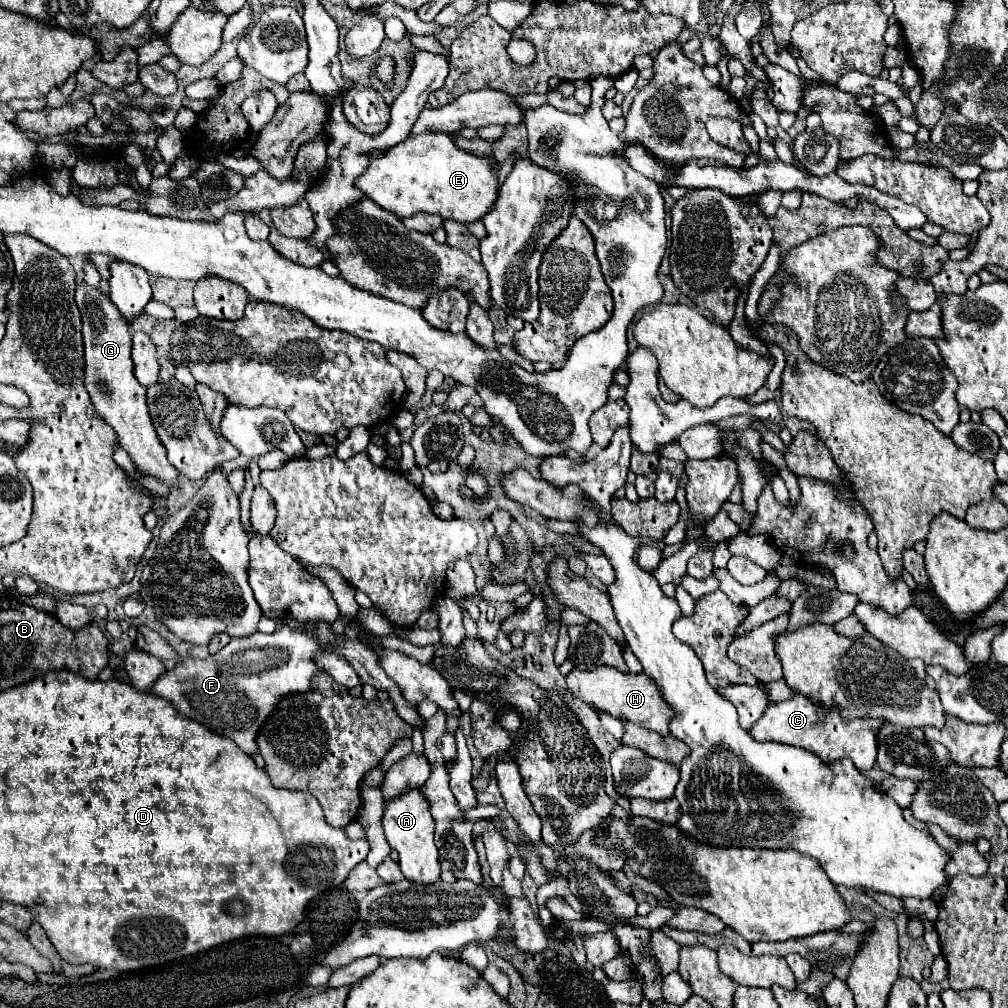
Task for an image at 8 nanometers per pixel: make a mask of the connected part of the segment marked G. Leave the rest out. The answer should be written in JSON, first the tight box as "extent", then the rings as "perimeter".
{"extent":[75,282,177,486],"perimeter":[[[79,282],[75,288],[75,302],[83,316],[83,342],[85,342],[85,388],[95,404],[97,414],[117,432],[121,448],[133,458],[143,474],[175,486],[177,470],[169,464],[165,446],[159,442],[147,410],[147,390],[133,376],[131,360],[131,330],[123,322],[115,304],[99,288]]]}

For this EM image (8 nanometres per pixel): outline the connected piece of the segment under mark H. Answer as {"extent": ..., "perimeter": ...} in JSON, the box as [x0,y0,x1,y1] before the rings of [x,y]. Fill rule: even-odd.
{"extent":[567,666,671,736],"perimeter":[[[599,666],[591,672],[573,668],[567,676],[567,688],[575,698],[585,702],[597,712],[611,714],[619,720],[635,722],[647,730],[659,732],[663,736],[669,734],[669,718],[671,708],[665,704],[665,700],[659,696],[659,688],[653,684],[651,678],[645,674],[623,674],[611,666]]]}

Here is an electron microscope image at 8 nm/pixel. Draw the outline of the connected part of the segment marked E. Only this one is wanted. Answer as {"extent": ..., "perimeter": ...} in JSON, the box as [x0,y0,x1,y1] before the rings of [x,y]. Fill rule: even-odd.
{"extent":[355,132,497,224],"perimeter":[[[427,132],[423,136],[409,136],[405,142],[389,148],[387,156],[371,160],[369,168],[355,180],[355,188],[377,202],[383,210],[389,210],[399,218],[427,212],[471,224],[475,220],[481,220],[497,200],[497,172],[491,170],[489,162],[491,160],[487,158],[473,156],[465,150],[455,148],[455,142],[449,136],[435,136],[435,132]]]}

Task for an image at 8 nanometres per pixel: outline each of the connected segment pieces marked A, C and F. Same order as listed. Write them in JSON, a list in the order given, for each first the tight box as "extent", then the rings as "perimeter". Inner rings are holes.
[{"extent":[383,788,441,884],"perimeter":[[[413,788],[405,796],[399,796],[387,804],[387,810],[383,814],[383,828],[389,846],[399,852],[399,866],[407,880],[417,884],[435,884],[441,880],[439,852],[433,842],[435,822],[429,814],[429,804],[423,798],[421,788]]]},{"extent":[749,694,883,772],"perimeter":[[[795,694],[789,700],[767,706],[767,712],[763,712],[761,720],[757,720],[751,726],[749,734],[757,742],[781,742],[781,744],[809,750],[815,756],[819,756],[825,764],[831,764],[841,758],[849,758],[855,764],[855,768],[865,772],[875,764],[877,732],[881,724],[883,720],[875,720],[875,718],[855,718],[855,720],[845,722],[841,720],[837,708],[819,710],[819,706],[815,706],[809,698]]]},{"extent":[153,626,329,756],"perimeter":[[[277,626],[273,634],[257,632],[247,638],[233,638],[227,648],[205,660],[181,660],[155,682],[153,694],[169,700],[183,716],[231,738],[245,754],[255,756],[259,754],[255,744],[259,728],[267,724],[283,698],[293,692],[311,692],[313,678],[323,672],[315,664],[315,656],[329,652],[329,646],[311,632]]]}]

